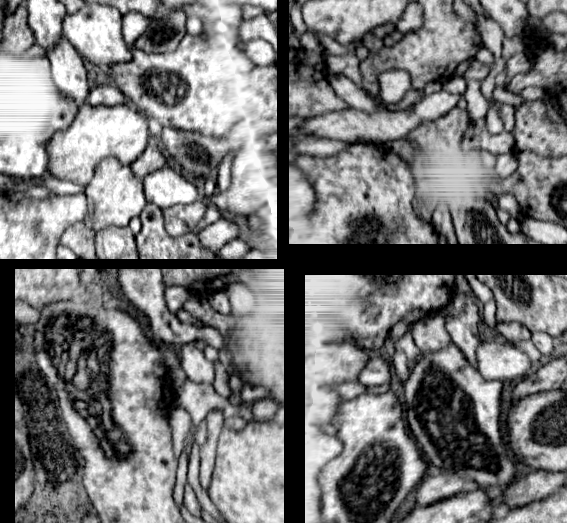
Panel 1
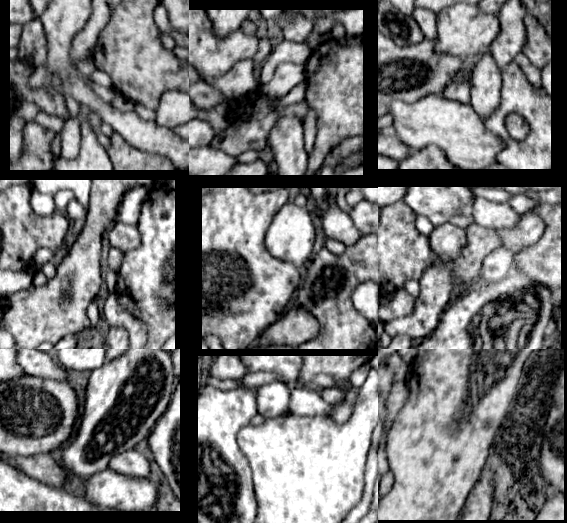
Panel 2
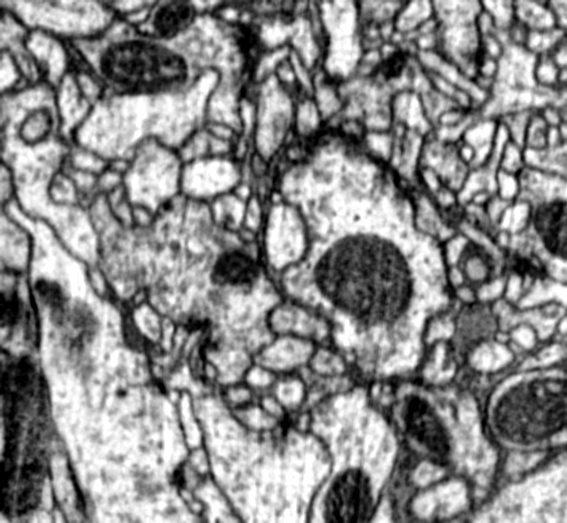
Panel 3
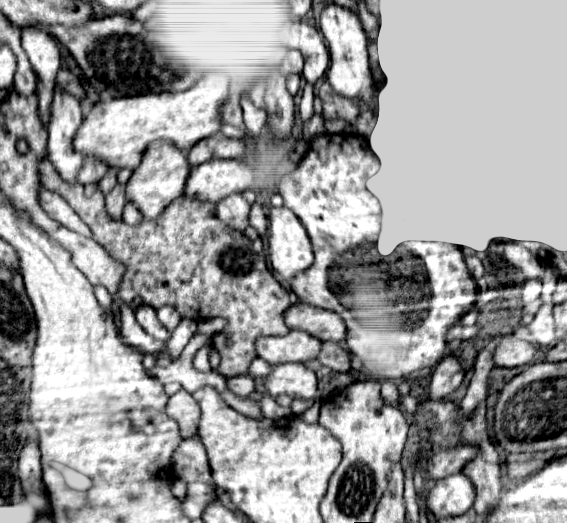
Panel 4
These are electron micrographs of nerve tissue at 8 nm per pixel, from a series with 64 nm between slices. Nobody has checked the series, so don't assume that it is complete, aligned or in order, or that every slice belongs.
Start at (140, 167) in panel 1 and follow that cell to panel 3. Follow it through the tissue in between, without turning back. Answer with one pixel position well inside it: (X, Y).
(203, 144)

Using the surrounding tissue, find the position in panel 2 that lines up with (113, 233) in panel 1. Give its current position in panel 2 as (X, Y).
(449, 233)

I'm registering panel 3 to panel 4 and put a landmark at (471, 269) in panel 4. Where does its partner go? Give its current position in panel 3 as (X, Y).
(453, 272)

